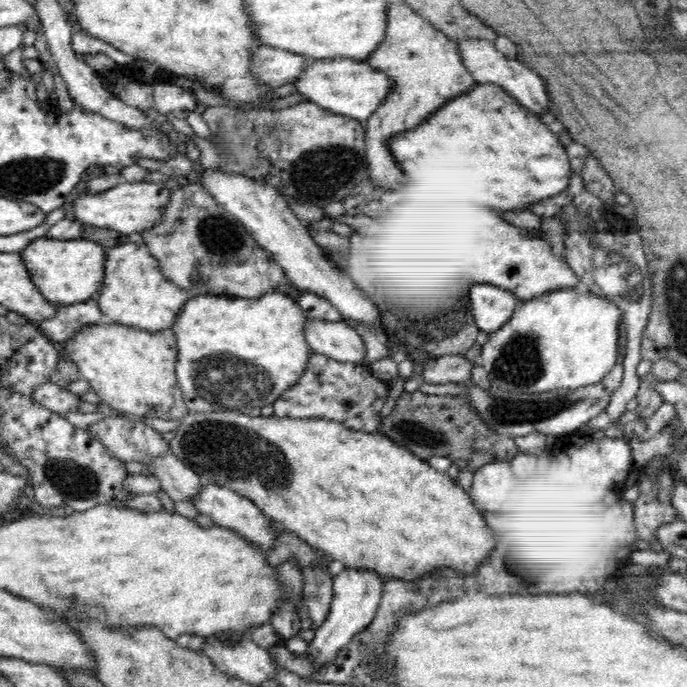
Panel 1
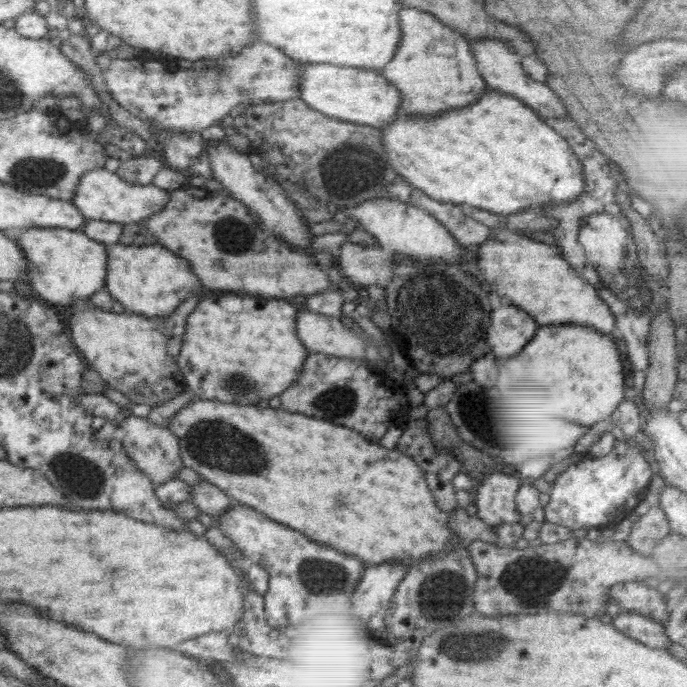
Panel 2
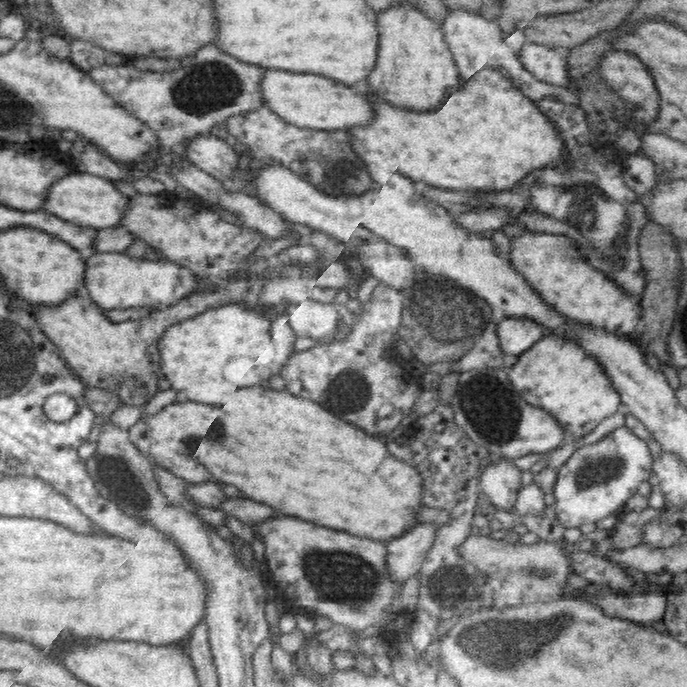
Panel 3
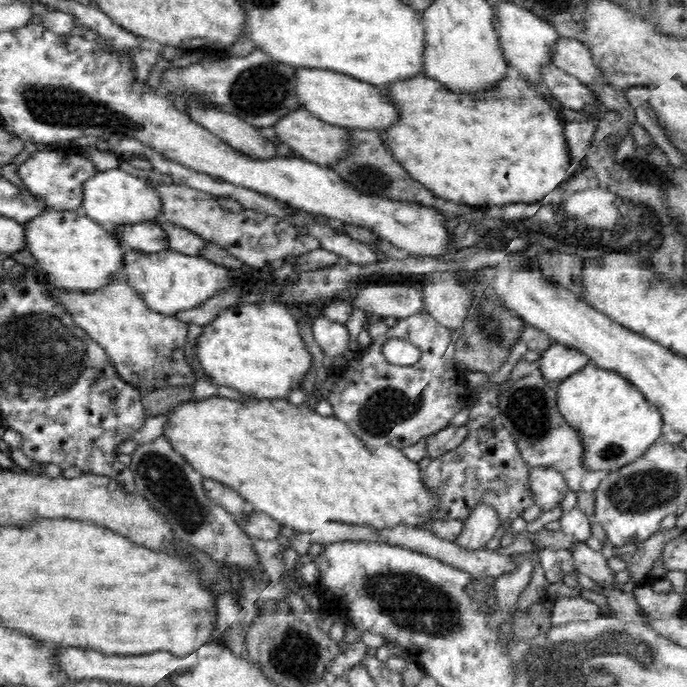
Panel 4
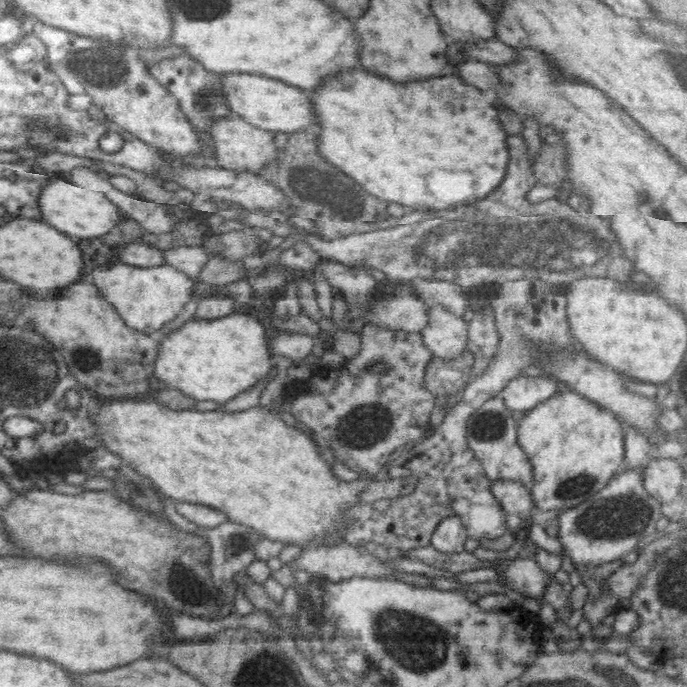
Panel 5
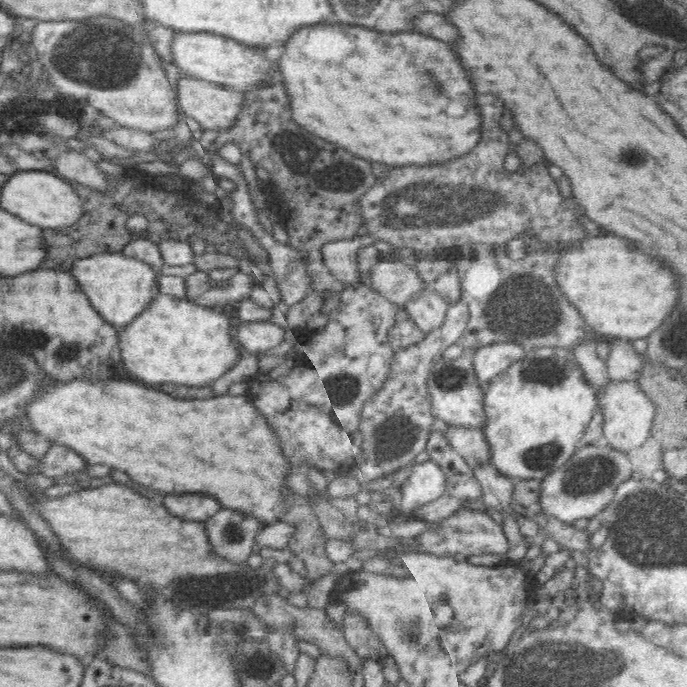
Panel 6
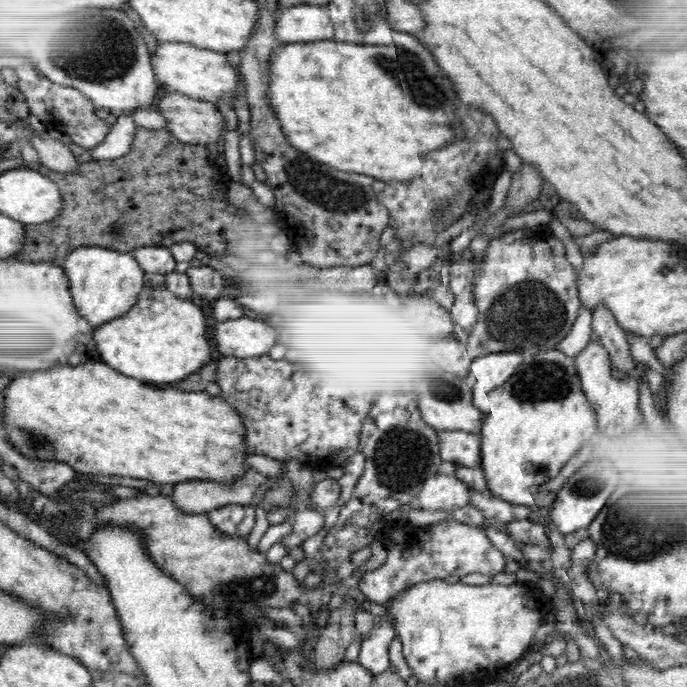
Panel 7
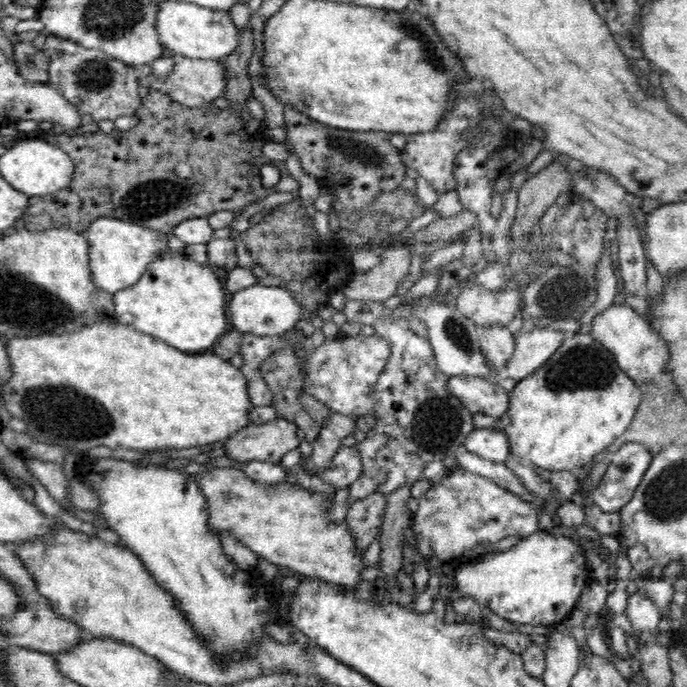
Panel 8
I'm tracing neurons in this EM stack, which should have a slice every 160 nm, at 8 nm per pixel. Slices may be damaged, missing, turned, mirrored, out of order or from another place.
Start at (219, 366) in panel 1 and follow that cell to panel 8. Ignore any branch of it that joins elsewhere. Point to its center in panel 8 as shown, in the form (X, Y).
(177, 301)

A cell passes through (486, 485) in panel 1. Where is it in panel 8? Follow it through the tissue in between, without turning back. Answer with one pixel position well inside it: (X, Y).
(480, 396)

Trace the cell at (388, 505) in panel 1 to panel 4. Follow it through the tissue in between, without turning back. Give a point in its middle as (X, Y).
(311, 472)

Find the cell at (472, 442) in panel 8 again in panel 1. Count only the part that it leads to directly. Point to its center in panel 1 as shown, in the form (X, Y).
(357, 595)

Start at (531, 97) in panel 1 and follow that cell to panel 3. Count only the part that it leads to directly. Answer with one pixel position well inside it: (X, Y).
(481, 55)

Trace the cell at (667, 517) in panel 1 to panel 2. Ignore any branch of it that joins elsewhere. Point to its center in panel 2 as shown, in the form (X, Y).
(651, 529)

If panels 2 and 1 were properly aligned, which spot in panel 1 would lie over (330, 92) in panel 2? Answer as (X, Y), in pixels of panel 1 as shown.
(301, 86)

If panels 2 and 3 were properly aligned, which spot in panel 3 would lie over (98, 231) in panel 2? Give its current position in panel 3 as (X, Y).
(91, 240)

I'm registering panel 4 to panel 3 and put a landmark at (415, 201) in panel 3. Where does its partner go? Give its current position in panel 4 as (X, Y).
(456, 226)

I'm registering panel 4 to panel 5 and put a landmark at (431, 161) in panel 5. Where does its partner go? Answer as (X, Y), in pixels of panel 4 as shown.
(477, 151)

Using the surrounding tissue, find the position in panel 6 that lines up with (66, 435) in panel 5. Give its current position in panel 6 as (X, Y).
(50, 427)

